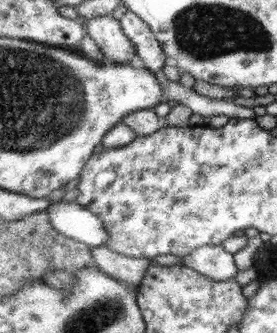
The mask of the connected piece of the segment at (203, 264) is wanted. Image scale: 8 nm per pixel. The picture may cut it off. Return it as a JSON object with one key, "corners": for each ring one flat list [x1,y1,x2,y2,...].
{"corners":[[202,245,181,259,185,267,193,268,193,271,217,281,235,277,238,270,233,254,223,250,220,245]]}

